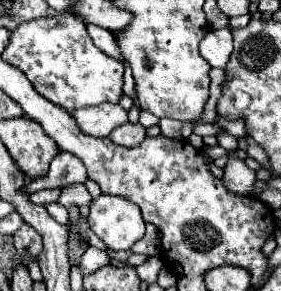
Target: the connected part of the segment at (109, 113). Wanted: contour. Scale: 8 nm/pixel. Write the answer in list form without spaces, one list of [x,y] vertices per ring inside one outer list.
[[[101,103],[97,107],[83,107],[71,113],[77,127],[91,137],[107,137],[117,125],[127,121],[127,111],[121,109],[121,105],[113,103]]]

